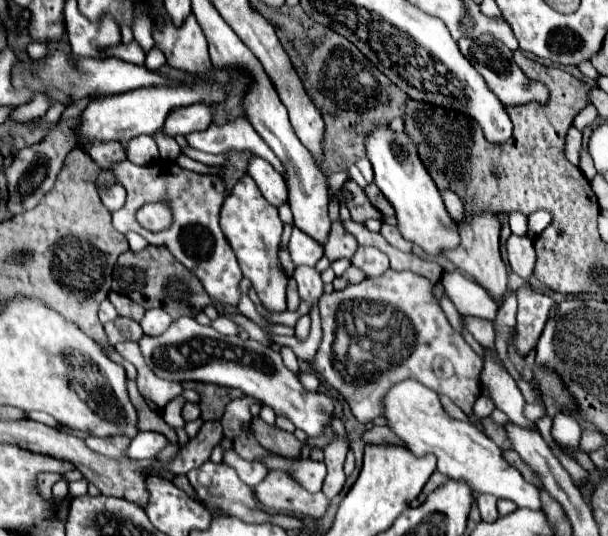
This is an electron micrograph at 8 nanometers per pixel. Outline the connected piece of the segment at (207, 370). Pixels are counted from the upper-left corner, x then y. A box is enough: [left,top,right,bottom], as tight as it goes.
[139,317,333,437]

